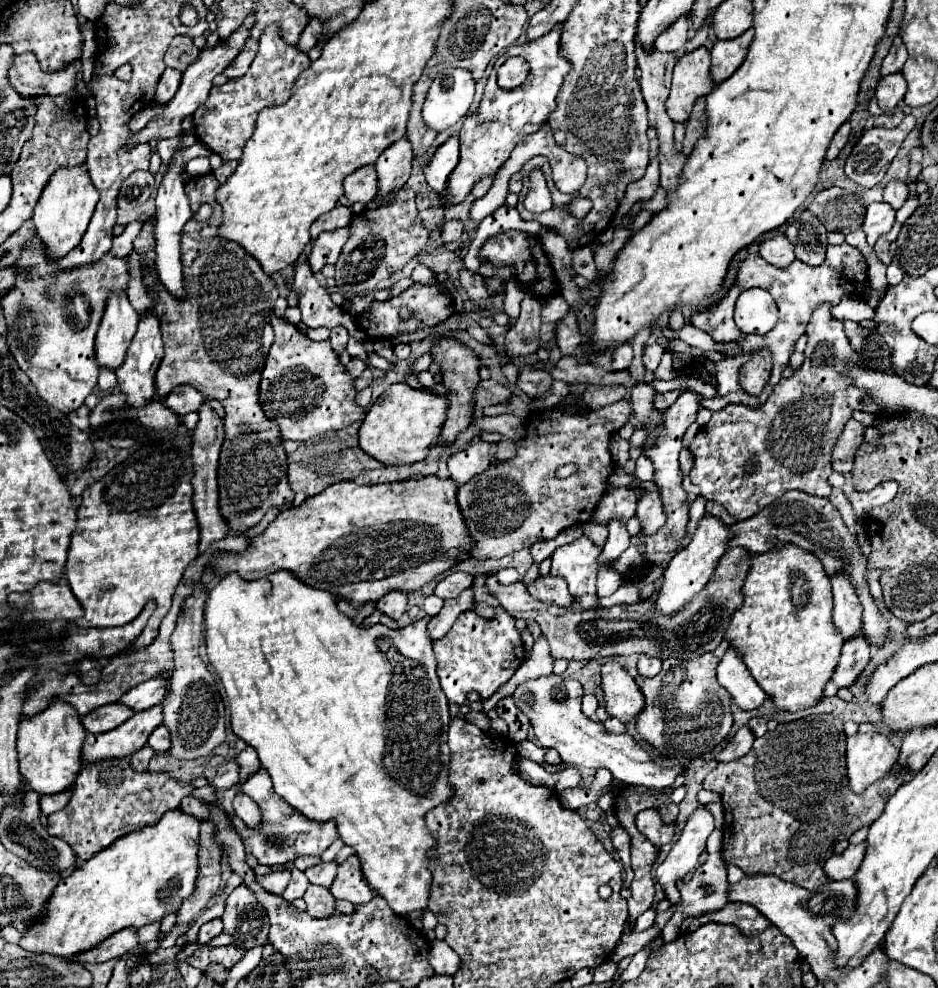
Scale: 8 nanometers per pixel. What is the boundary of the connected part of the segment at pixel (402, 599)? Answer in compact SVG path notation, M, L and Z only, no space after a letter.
M401 591L387 593L381 601L375 603L375 607L397 621L403 613L407 613L407 593L401 593Z

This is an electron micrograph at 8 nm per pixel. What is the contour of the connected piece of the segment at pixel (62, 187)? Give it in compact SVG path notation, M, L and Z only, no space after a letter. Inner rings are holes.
M85 165L73 167L73 169L57 169L57 173L51 175L49 183L45 185L33 213L33 223L37 229L37 235L41 241L45 241L49 249L51 259L65 257L71 249L75 249L81 243L81 237L87 231L87 225L91 221L91 215L95 211L95 205L99 201L99 193L91 183L91 177L87 173Z

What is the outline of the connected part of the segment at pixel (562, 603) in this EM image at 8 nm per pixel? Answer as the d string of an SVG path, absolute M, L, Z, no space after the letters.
M539 575L531 585L527 585L527 591L545 603L553 603L559 607L571 607L573 597L567 591L565 579L555 577L555 575Z

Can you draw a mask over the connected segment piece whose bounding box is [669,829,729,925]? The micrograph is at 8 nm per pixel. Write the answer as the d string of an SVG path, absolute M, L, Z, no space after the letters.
M715 829L707 839L707 861L695 871L689 883L681 887L681 903L669 923L681 925L683 919L697 913L713 913L727 903L727 873L721 857L723 833Z

